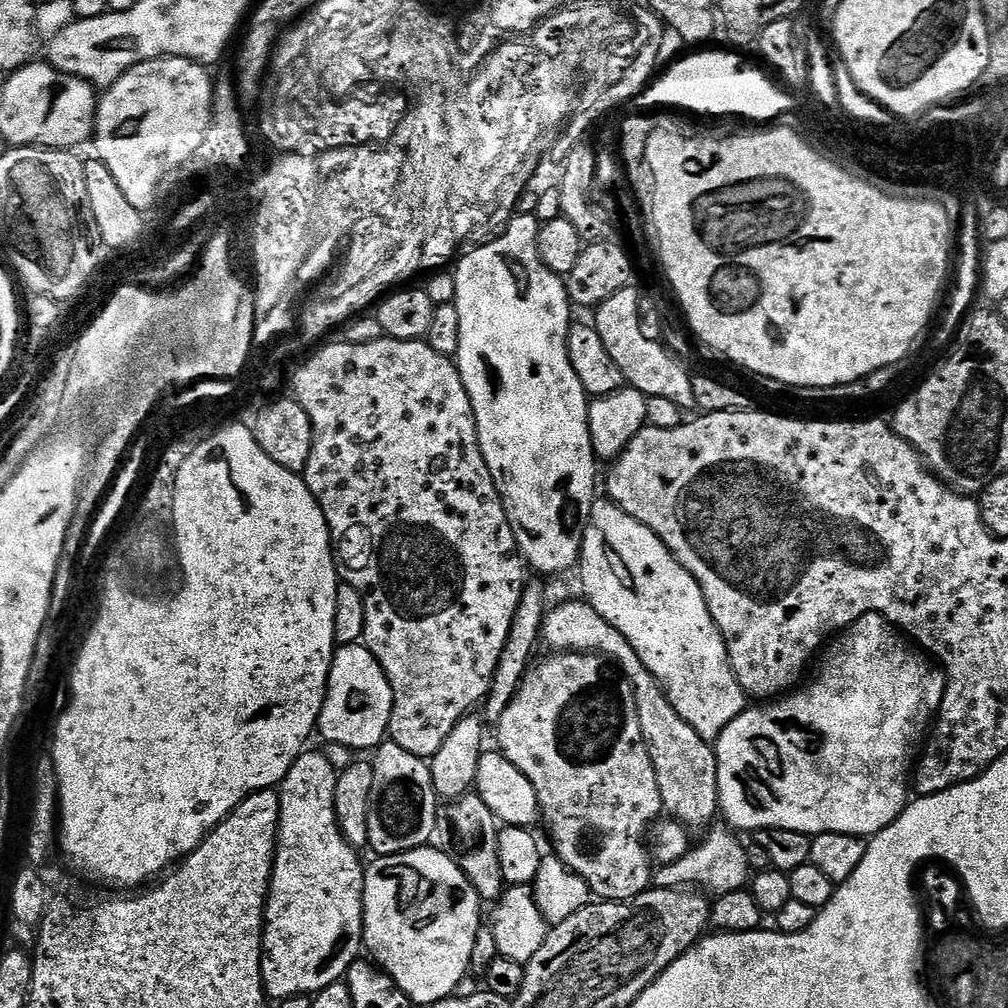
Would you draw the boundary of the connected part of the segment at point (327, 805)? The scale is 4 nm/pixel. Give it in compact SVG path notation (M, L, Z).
M306 750L304 753L297 758L294 762L294 766L290 766L290 770L286 774L284 781L278 785L278 791L280 794L280 834L276 838L276 861L272 863L272 884L268 888L268 903L264 909L264 946L262 949L262 955L260 957L260 973L264 979L264 991L273 1001L279 1002L290 998L291 996L312 996L315 993L320 992L326 986L343 981L348 974L348 968L351 966L355 960L361 955L362 945L364 942L364 870L365 865L360 864L357 849L353 848L351 844L344 835L340 833L340 827L336 821L336 807L334 806L334 794L336 793L336 778L337 771L333 764L331 764L326 757L324 757L323 751L317 750L317 752L312 752L313 750Z

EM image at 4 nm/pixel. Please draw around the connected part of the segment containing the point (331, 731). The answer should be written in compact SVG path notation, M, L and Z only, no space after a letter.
M363 643L339 645L332 659L326 698L320 711L319 735L324 735L328 744L375 750L385 743L395 705L394 690L378 658Z

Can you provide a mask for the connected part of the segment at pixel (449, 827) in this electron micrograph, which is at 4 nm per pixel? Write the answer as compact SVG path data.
M469 794L443 805L442 832L448 835L447 847L484 902L498 901L506 889L502 866L499 864L500 831L495 814L490 806L486 806L486 802L482 802L480 796Z

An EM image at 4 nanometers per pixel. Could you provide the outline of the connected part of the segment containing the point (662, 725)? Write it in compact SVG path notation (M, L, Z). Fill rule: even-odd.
M568 600L552 610L544 617L543 647L552 648L548 650L556 654L582 652L616 660L636 699L638 726L642 726L642 734L650 750L650 762L654 762L663 811L689 830L707 829L717 819L720 806L715 747L703 740L698 730L694 730L694 726L690 726L678 710L674 710L658 678L654 678L654 674L646 668L646 662L638 658L634 646L630 646L630 642L626 642L626 638L622 638L622 634L618 634L618 630L614 630L614 626L610 626L610 622L606 622L606 618L602 618L602 614L598 614L598 610L594 610L587 600Z

